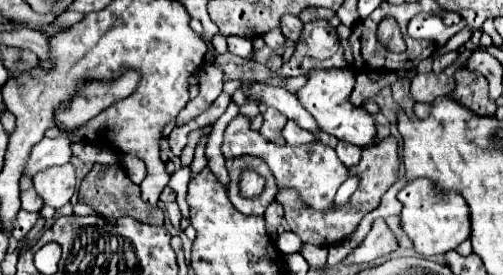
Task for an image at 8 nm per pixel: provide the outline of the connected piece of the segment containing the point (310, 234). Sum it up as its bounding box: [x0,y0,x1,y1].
[276,139,400,247]

